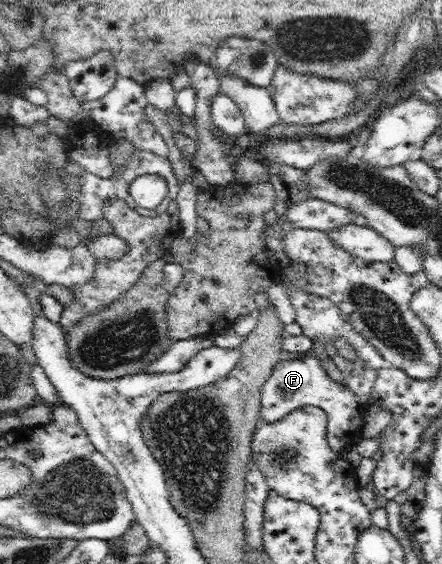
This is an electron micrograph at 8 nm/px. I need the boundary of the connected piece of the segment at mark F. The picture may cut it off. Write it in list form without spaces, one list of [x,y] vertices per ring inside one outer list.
[[[317,356],[304,358],[283,358],[276,364],[272,374],[261,390],[260,421],[274,423],[282,420],[286,414],[301,407],[316,406],[327,414],[327,441],[334,452],[342,452],[358,445],[362,439],[361,425],[364,415],[363,407],[356,395],[347,389],[344,383],[330,380]]]

